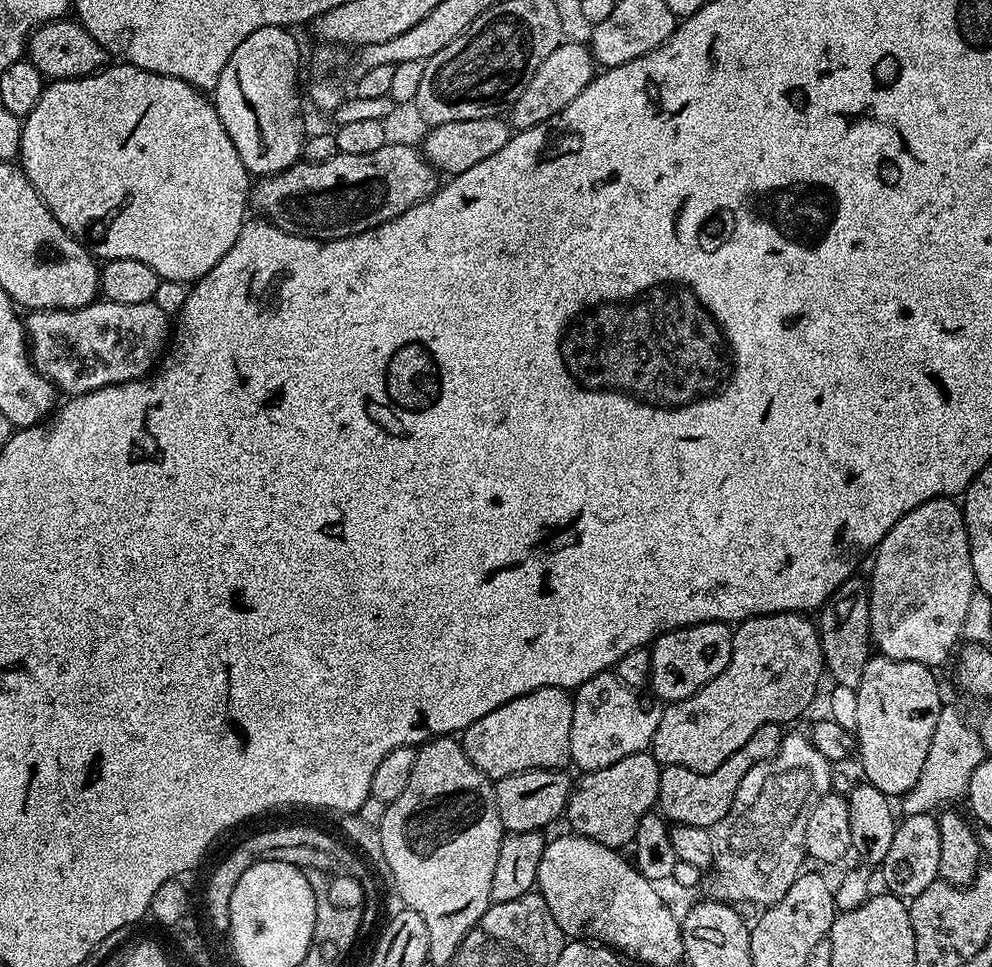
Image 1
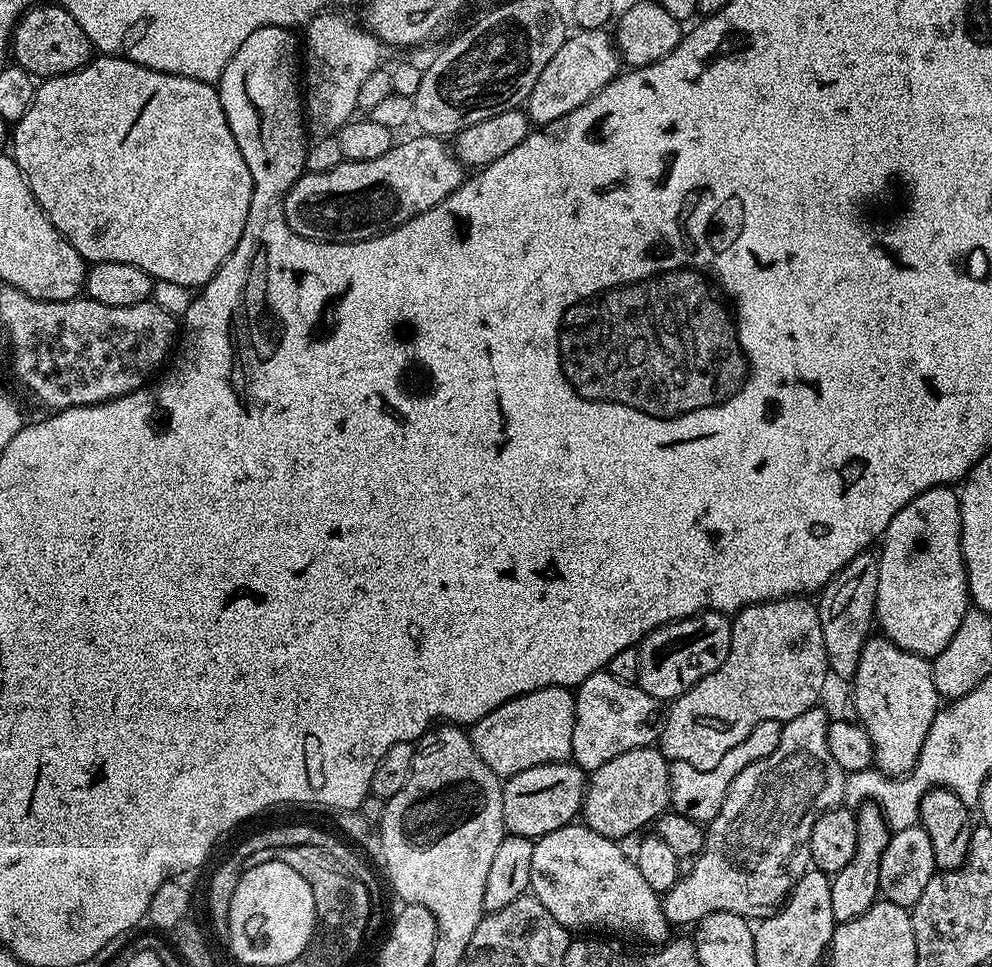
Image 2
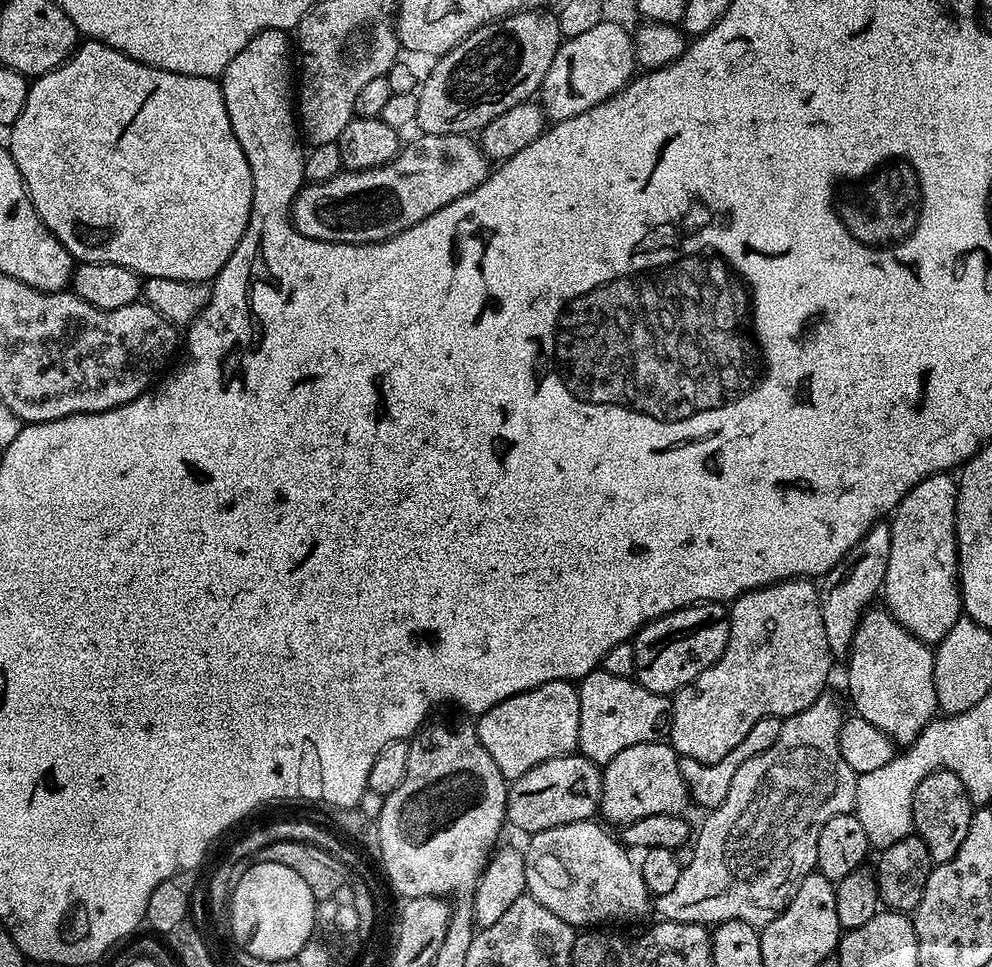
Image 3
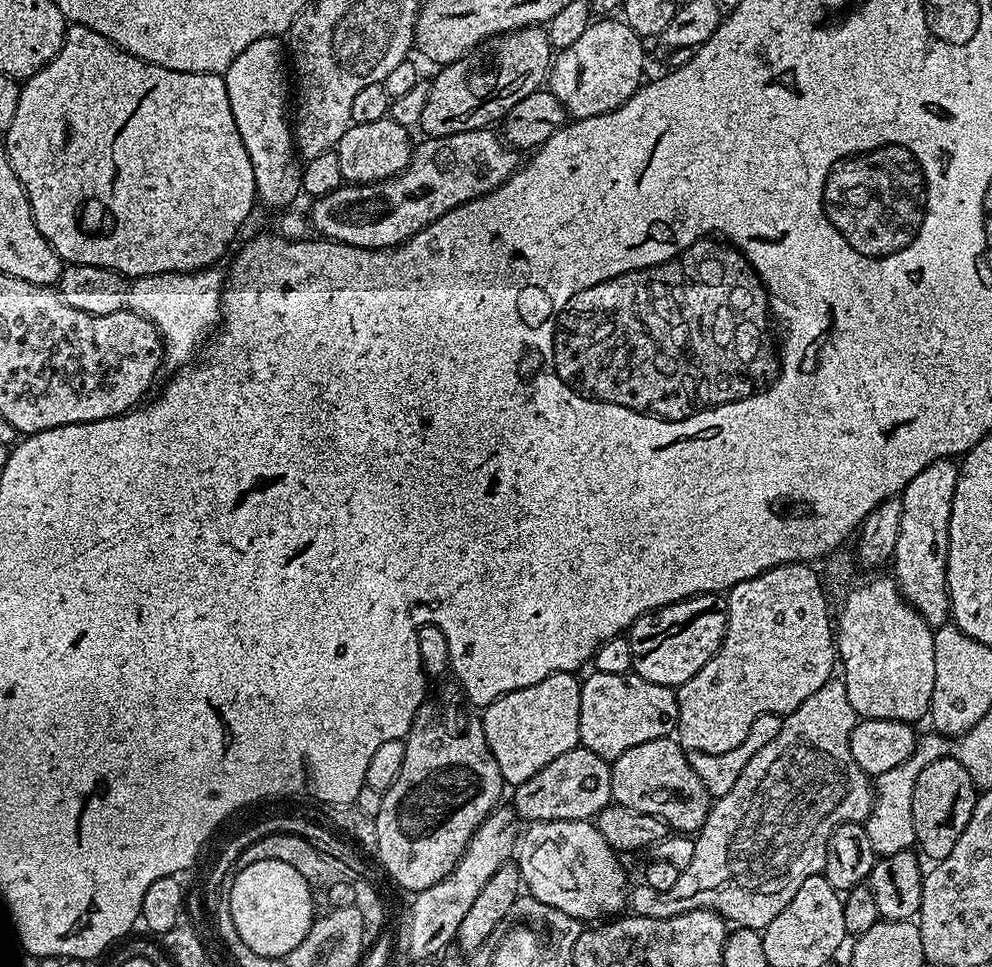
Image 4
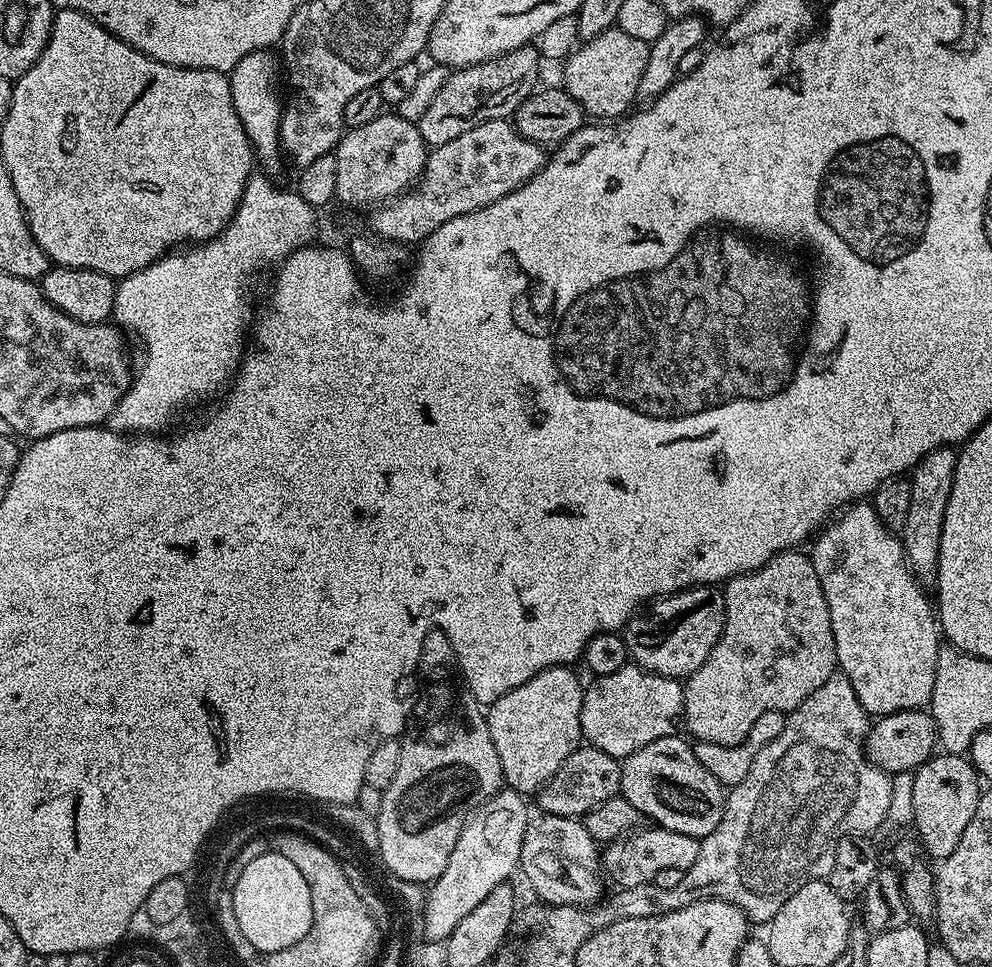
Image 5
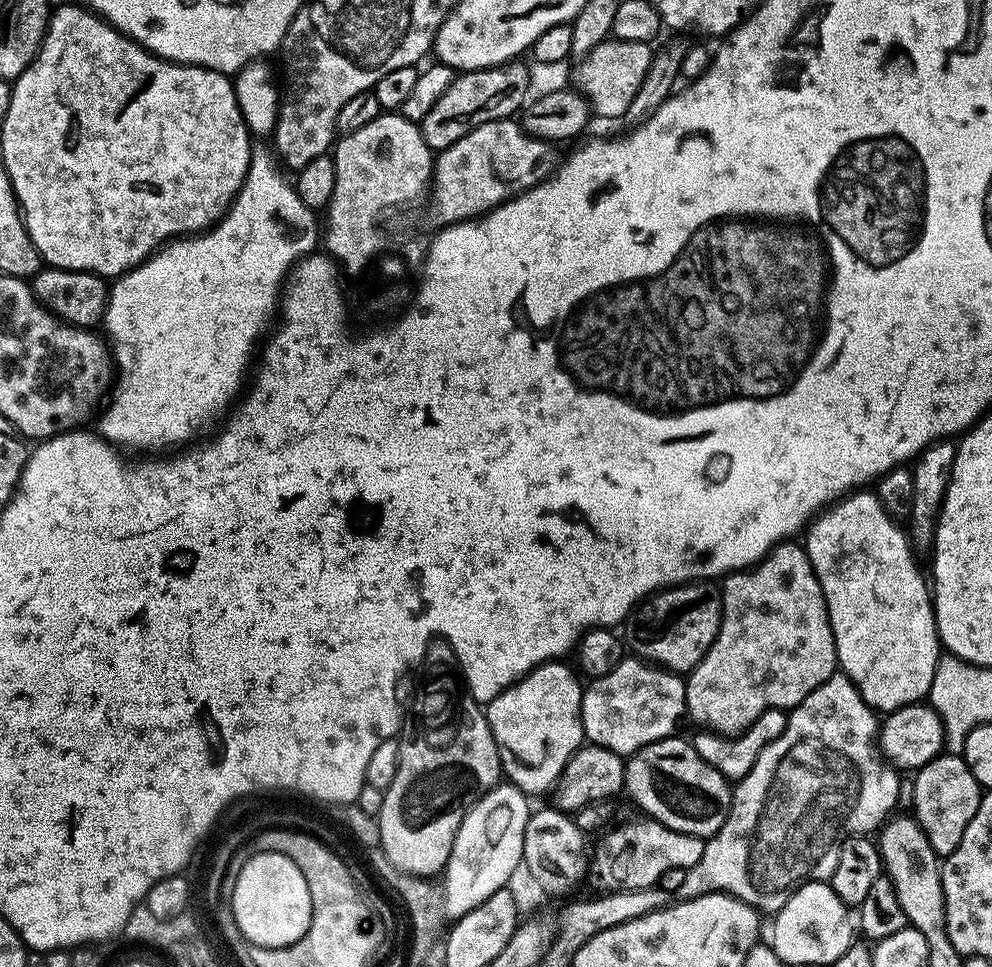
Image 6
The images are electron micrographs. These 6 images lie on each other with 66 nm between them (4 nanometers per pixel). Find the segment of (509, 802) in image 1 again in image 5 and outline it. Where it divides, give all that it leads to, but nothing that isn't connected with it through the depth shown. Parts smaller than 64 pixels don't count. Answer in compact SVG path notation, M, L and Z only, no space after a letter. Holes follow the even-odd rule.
M591 746L575 748L562 762L562 766L538 790L541 813L556 816L582 818L594 806L606 802L606 798L620 795L620 766L621 761L615 756Z

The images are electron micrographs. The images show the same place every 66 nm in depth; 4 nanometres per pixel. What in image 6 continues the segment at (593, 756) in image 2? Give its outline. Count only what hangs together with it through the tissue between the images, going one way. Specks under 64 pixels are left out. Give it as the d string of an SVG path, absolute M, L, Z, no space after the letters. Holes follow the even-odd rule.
M621 658L610 674L597 676L584 688L582 726L587 743L597 744L625 758L668 736L677 735L680 719L685 719L686 680L643 658Z

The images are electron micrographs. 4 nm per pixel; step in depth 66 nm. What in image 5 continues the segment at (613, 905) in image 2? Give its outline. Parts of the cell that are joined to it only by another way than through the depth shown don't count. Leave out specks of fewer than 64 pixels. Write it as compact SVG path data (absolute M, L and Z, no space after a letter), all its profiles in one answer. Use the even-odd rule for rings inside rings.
M538 814L528 821L522 840L520 867L522 876L545 905L578 905L591 907L601 901L602 880L599 845L586 833L584 824L576 818Z

